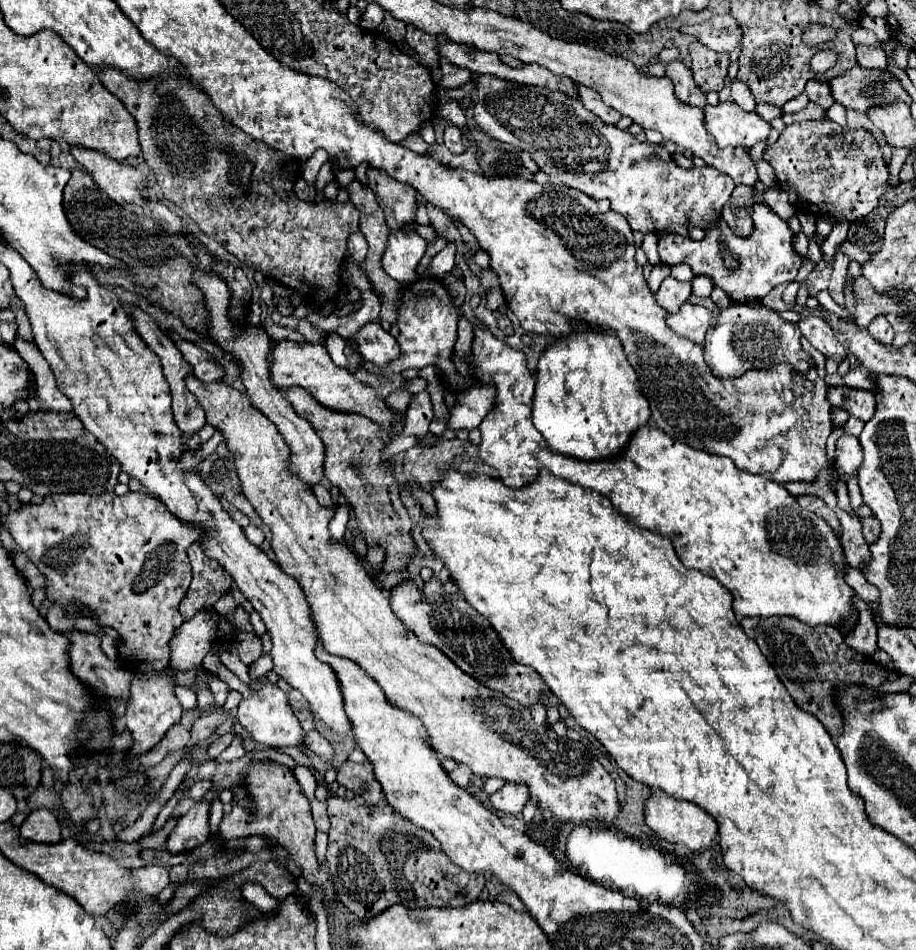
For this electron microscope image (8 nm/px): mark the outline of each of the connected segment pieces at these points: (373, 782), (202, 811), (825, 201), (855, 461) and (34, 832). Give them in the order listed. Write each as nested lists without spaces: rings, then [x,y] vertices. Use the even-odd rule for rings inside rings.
[[[345,761],[337,769],[335,781],[341,787],[345,787],[347,791],[361,795],[371,805],[383,805],[385,803],[385,795],[383,795],[381,785],[377,783],[377,779],[373,775],[373,765],[369,761],[365,761],[365,763]]]
[[[199,801],[195,803],[175,825],[171,835],[167,837],[167,849],[177,855],[181,851],[189,851],[197,847],[199,843],[205,843],[211,833],[209,833],[209,813],[211,813],[211,803],[209,801]]]
[[[831,119],[787,125],[785,131],[779,135],[779,139],[765,149],[763,159],[775,169],[777,183],[789,195],[791,205],[795,205],[799,211],[809,211],[815,217],[821,215],[833,215],[835,219],[847,217],[853,223],[869,215],[879,205],[879,199],[893,189],[887,185],[889,179],[887,163],[873,135],[867,133],[865,129],[843,129]]]
[[[841,435],[837,439],[837,449],[835,449],[835,469],[837,475],[841,475],[843,479],[851,477],[859,465],[861,465],[861,445],[857,437],[851,435]]]
[[[35,809],[21,825],[21,835],[37,843],[57,843],[61,841],[61,827],[49,809]]]

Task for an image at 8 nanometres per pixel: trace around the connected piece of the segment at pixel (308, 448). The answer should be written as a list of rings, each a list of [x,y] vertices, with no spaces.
[[[185,233],[185,237],[189,239],[191,247],[197,251],[197,257],[201,261],[201,269],[193,275],[193,281],[197,283],[197,287],[201,287],[209,313],[211,313],[211,337],[217,345],[221,345],[225,351],[229,351],[241,365],[243,365],[243,385],[247,389],[247,395],[253,403],[253,407],[257,407],[259,411],[263,411],[279,429],[279,433],[283,435],[285,443],[291,449],[291,471],[295,475],[299,475],[299,479],[303,479],[305,483],[323,483],[325,475],[323,475],[323,459],[325,459],[325,449],[321,439],[317,437],[317,433],[313,431],[313,427],[309,425],[309,421],[305,421],[303,417],[299,417],[293,407],[287,403],[287,399],[283,397],[283,393],[279,389],[275,389],[271,385],[271,379],[267,375],[267,351],[269,351],[269,335],[263,329],[257,327],[233,327],[227,315],[227,301],[229,301],[229,287],[225,287],[225,283],[221,283],[221,279],[217,279],[217,275],[205,273],[205,267],[211,265],[211,253],[205,249],[205,245],[191,233]]]

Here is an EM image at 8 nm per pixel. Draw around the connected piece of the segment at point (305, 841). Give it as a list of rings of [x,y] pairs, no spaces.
[[[255,763],[247,777],[243,779],[245,789],[249,791],[249,797],[253,799],[253,805],[257,807],[255,815],[249,815],[249,811],[237,807],[237,803],[233,803],[233,811],[229,815],[223,815],[223,821],[219,825],[219,837],[229,841],[229,839],[239,839],[239,837],[251,837],[251,835],[269,835],[271,839],[275,839],[277,845],[281,845],[283,849],[289,851],[289,855],[293,857],[295,865],[301,871],[301,877],[315,889],[323,891],[323,903],[333,907],[337,903],[337,893],[335,893],[335,885],[331,879],[329,869],[317,859],[315,855],[315,847],[313,847],[313,839],[315,839],[315,825],[311,819],[311,807],[307,805],[307,797],[303,795],[295,775],[291,773],[291,769],[279,765],[279,763]]]

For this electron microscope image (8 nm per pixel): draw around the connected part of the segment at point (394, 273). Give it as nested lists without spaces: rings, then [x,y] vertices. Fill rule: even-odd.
[[[391,231],[387,249],[383,253],[383,271],[407,287],[409,281],[417,279],[417,265],[427,249],[427,241],[415,231]]]

